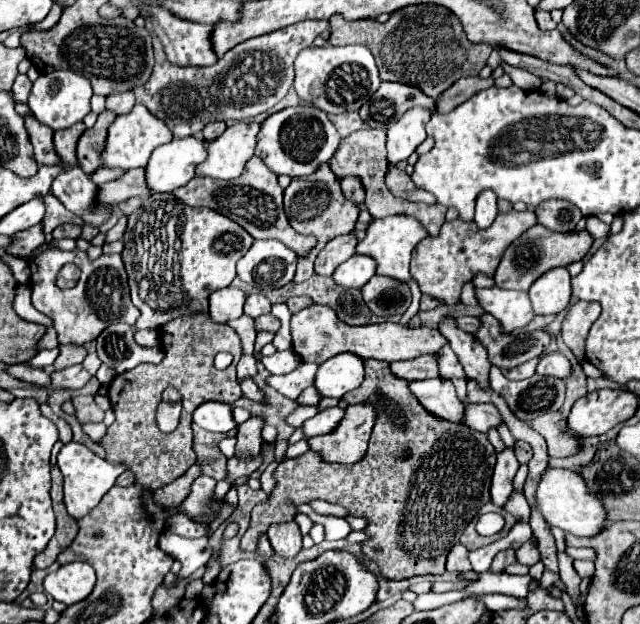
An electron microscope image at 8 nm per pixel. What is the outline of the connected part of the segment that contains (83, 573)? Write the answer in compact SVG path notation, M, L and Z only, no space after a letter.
M71 562L51 572L45 582L45 592L67 606L87 598L95 586L95 570L87 562Z

